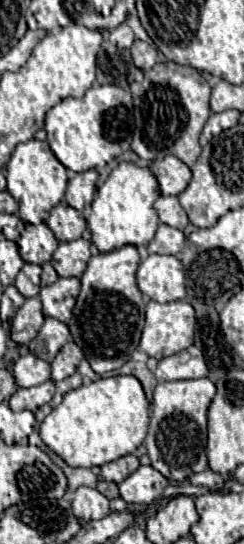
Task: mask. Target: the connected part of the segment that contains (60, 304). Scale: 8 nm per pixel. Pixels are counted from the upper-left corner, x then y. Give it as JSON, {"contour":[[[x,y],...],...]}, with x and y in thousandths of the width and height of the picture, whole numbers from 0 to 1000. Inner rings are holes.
{"contour":[[[238,511],[238,518],[180,526],[164,533],[180,581],[213,581],[246,592],[279,592],[295,581],[295,566],[311,559],[320,537],[328,537],[320,511]]]}

